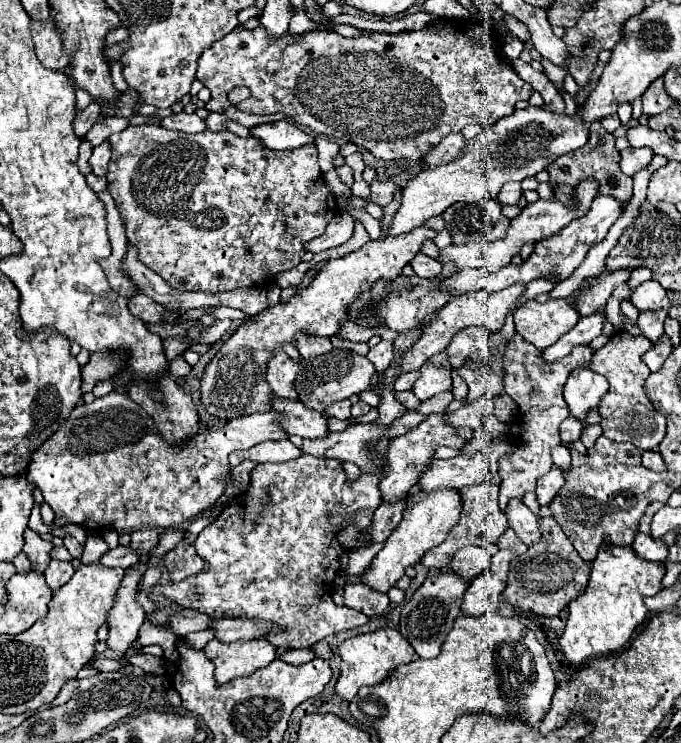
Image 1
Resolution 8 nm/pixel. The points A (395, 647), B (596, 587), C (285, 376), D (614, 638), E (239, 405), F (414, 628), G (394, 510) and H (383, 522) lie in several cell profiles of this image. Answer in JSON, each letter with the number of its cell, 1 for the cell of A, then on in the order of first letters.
{"A":1,"B":2,"C":3,"D":2,"E":4,"F":5,"G":6,"H":6}

